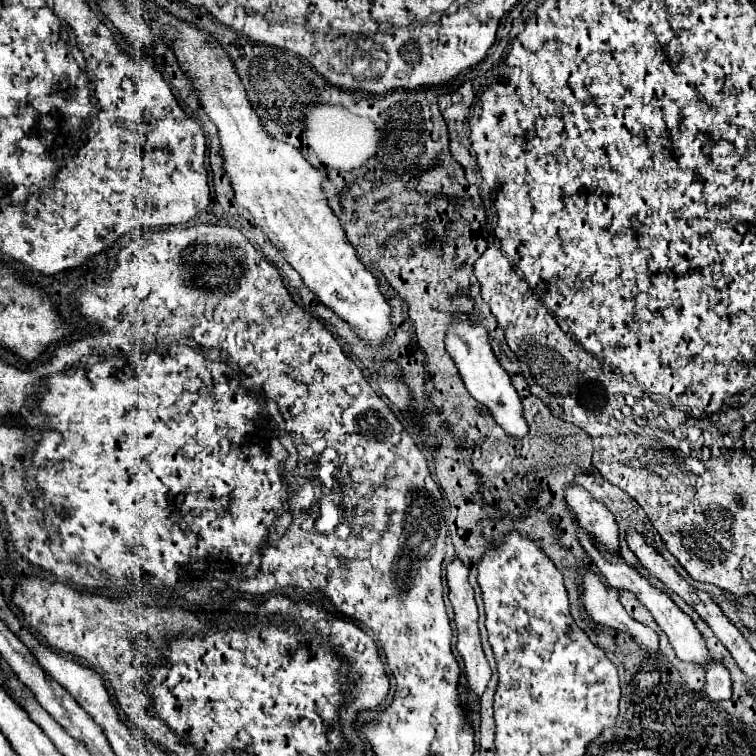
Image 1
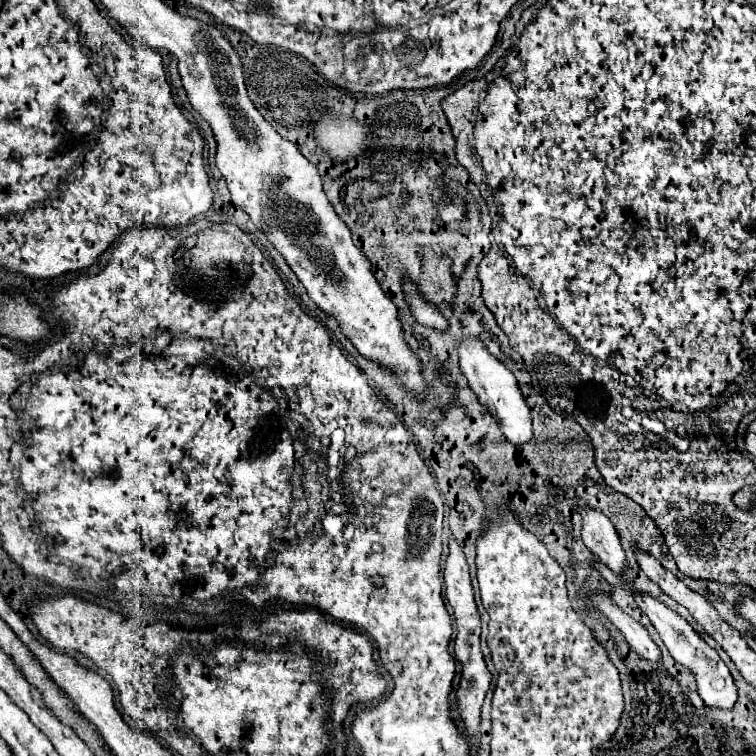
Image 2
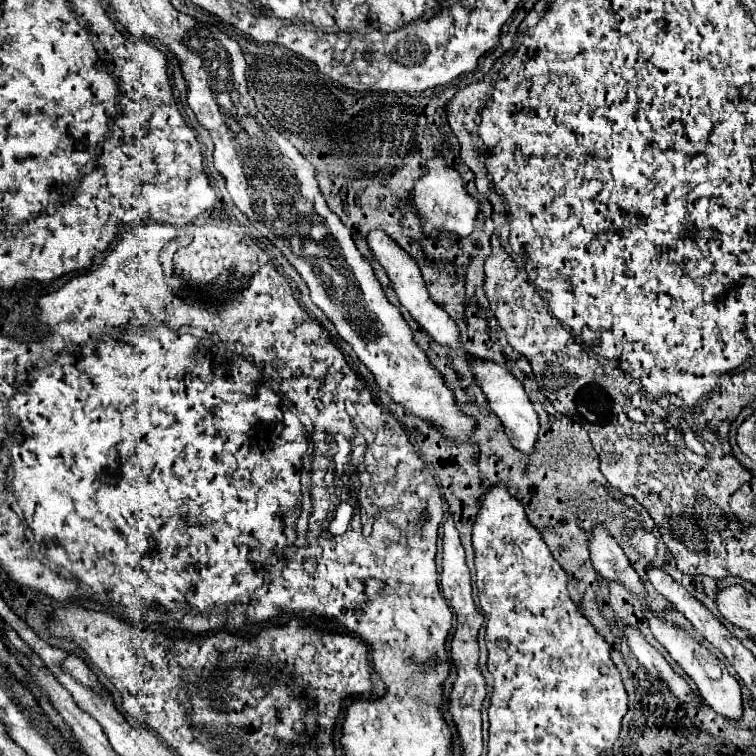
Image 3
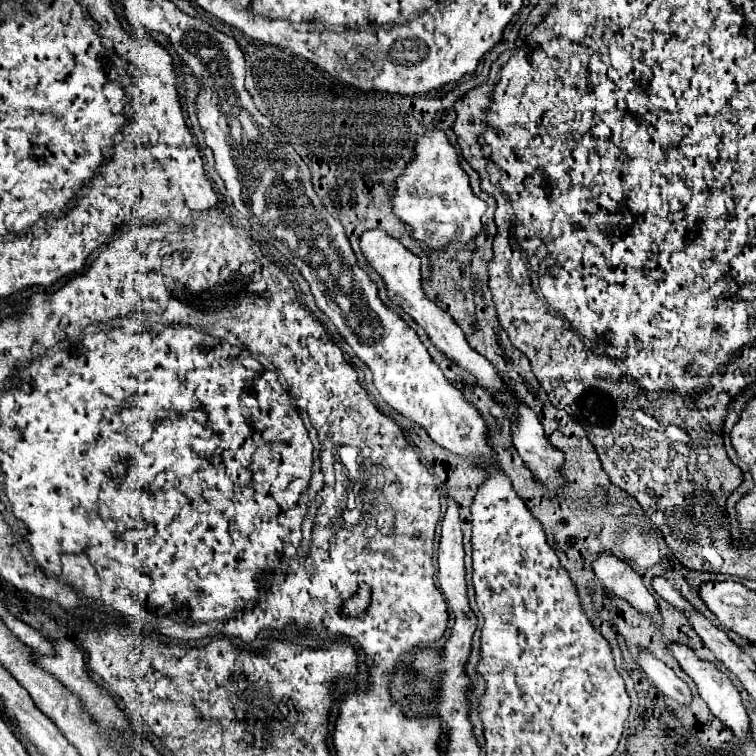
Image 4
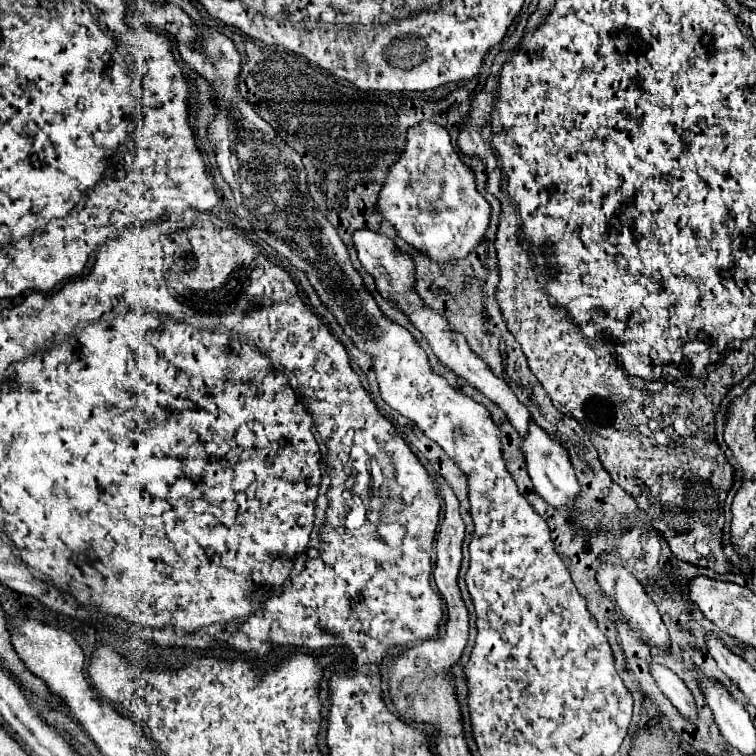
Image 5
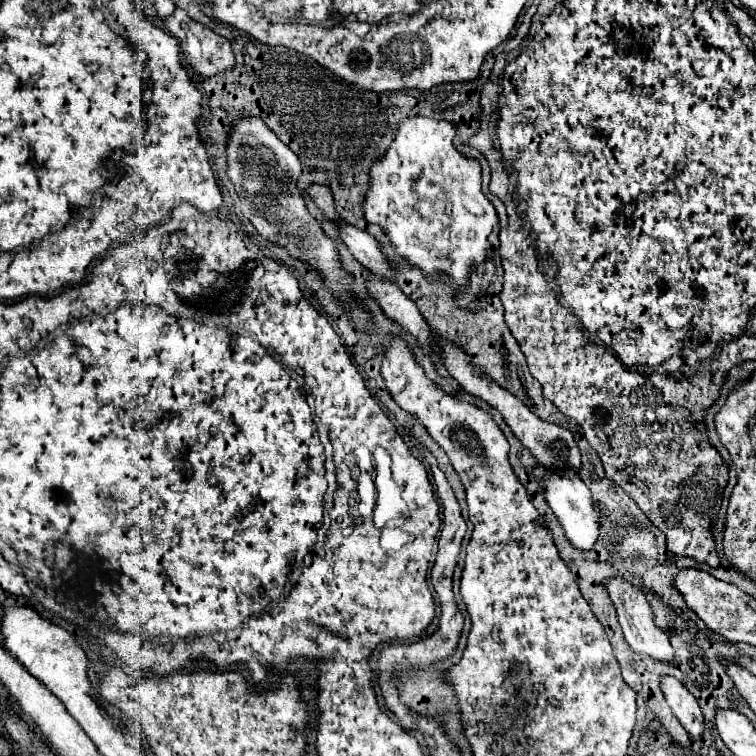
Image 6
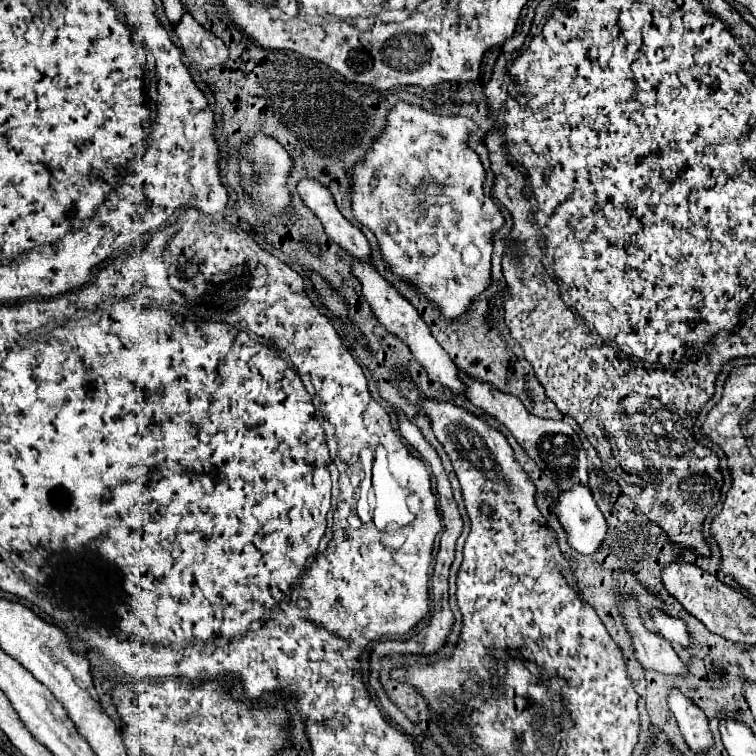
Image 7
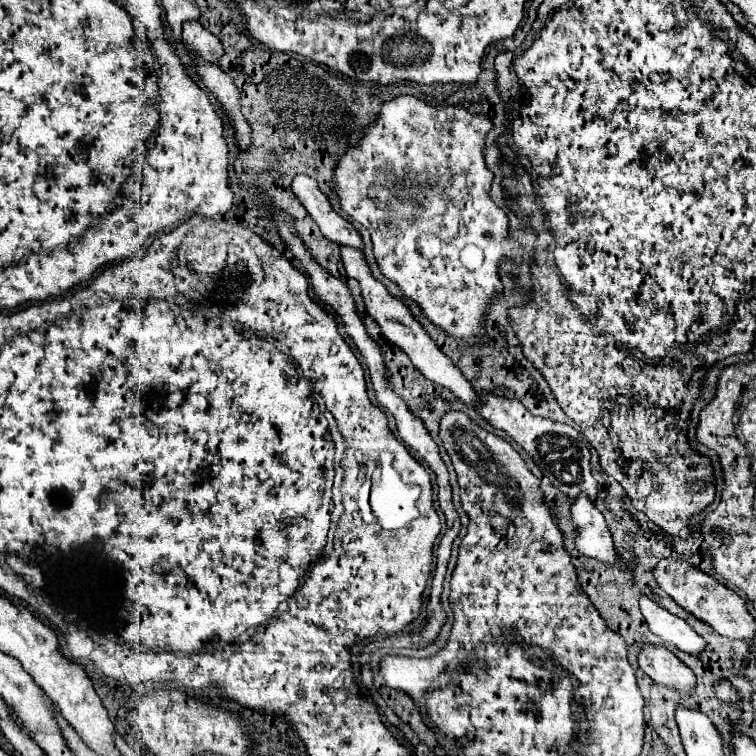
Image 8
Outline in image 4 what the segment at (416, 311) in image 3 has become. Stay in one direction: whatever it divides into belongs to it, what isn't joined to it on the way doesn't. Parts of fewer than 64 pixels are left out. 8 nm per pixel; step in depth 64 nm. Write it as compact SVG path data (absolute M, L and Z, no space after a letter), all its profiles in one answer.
M368 230L368 232L364 232L364 236L360 238L360 246L362 246L362 252L366 254L368 264L382 276L382 280L384 280L384 284L388 288L388 296L406 314L410 314L416 324L420 324L428 332L432 344L438 350L442 350L450 360L454 360L460 368L472 372L482 388L486 388L492 394L494 392L502 394L504 382L500 380L496 368L484 356L480 356L478 352L474 352L468 346L468 342L464 338L464 332L458 328L458 324L452 320L452 316L448 312L444 312L442 308L438 308L434 302L430 302L428 296L424 294L422 276L420 276L420 260L410 250L406 250L396 238L392 238L390 234L386 234L384 230Z

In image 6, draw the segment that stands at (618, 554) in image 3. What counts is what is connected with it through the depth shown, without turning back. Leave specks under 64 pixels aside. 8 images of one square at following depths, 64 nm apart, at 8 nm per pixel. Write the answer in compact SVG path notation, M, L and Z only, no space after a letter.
M608 578L606 580L606 592L610 596L610 600L614 602L616 610L618 610L618 622L624 630L624 638L626 642L630 644L632 650L636 652L642 652L642 654L648 654L648 656L654 656L654 658L660 658L660 660L668 660L674 656L674 650L670 646L670 640L668 640L668 634L654 624L654 614L652 614L652 606L648 604L644 592L640 592L640 588L632 586L630 582L626 582L624 578Z

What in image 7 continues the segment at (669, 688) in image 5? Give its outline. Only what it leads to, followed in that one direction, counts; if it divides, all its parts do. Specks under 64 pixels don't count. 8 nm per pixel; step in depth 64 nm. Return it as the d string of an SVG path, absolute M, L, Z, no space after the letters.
M670 688L668 692L668 706L674 718L678 720L678 726L688 742L688 746L694 752L706 752L712 748L712 732L708 728L706 714L678 688Z

